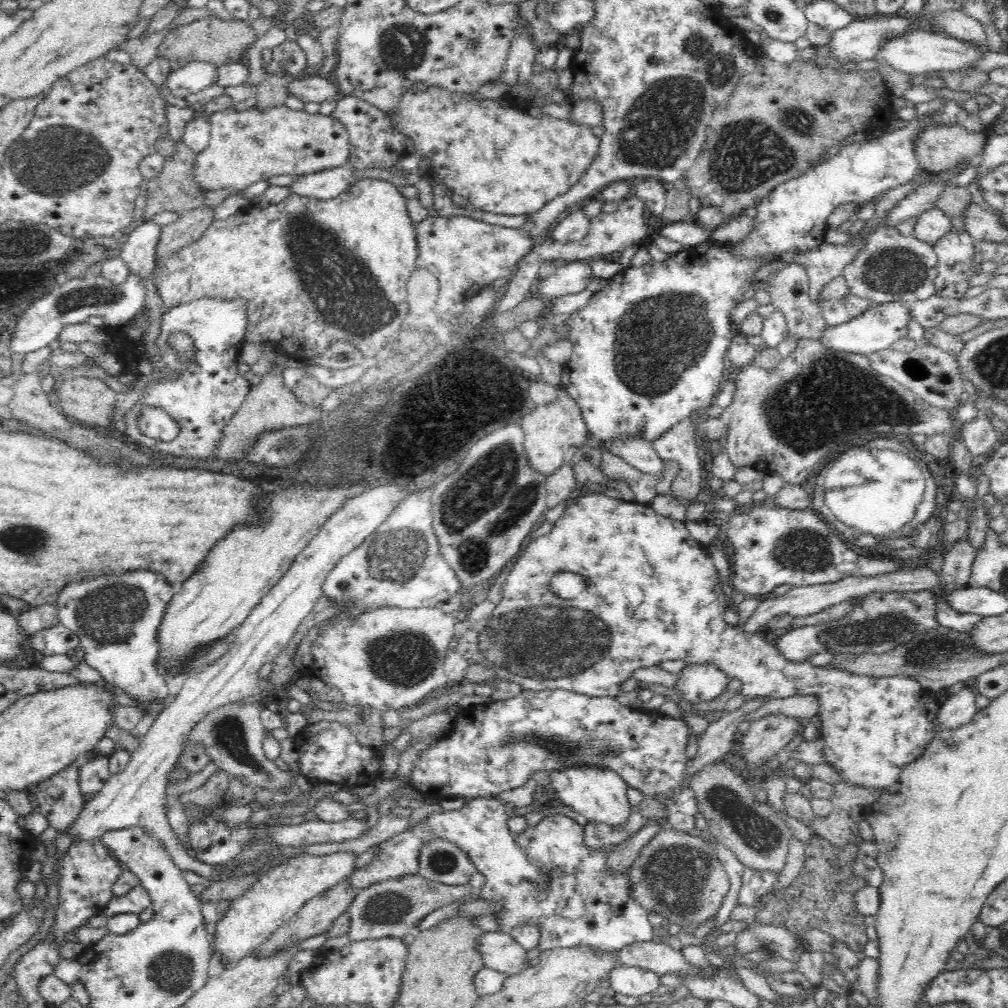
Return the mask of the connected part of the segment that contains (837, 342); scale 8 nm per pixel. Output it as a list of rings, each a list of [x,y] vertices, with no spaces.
[[[886,302],[870,306],[862,316],[856,316],[844,324],[828,327],[819,338],[819,341],[828,350],[850,352],[852,354],[869,355],[879,350],[886,350],[897,340],[908,334],[908,320],[912,319],[908,304],[901,302]]]

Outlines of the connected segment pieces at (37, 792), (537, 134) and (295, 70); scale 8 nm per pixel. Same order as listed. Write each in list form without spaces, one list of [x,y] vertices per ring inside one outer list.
[[[72,762],[70,766],[66,766],[64,770],[58,771],[58,774],[54,774],[45,781],[39,782],[31,790],[31,798],[38,802],[37,812],[44,815],[47,824],[56,828],[57,832],[69,830],[85,805],[87,796],[82,794],[79,787],[79,772],[79,767]]]
[[[414,83],[402,96],[398,103],[398,112],[390,116],[391,124],[396,131],[402,133],[406,139],[412,141],[414,145],[414,153],[419,154],[428,161],[430,165],[426,171],[430,176],[430,172],[438,175],[444,185],[450,188],[453,193],[465,197],[473,208],[477,210],[482,209],[486,212],[493,212],[494,214],[507,214],[508,216],[518,216],[519,214],[532,215],[538,212],[545,204],[554,200],[554,198],[567,194],[586,174],[590,166],[597,158],[601,138],[598,138],[590,126],[581,126],[575,124],[571,118],[572,103],[568,101],[564,105],[556,104],[552,101],[545,101],[541,106],[542,115],[540,118],[534,118],[529,114],[529,106],[522,105],[520,98],[502,97],[500,99],[481,98],[479,93],[455,93],[448,91],[446,88],[430,86],[422,83]]]
[[[286,39],[281,45],[273,48],[271,63],[267,68],[263,68],[264,76],[272,73],[288,73],[294,78],[307,67],[307,64],[308,57],[304,49],[298,42]]]

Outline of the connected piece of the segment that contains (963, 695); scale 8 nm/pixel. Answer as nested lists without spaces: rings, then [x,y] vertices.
[[[967,686],[955,694],[950,694],[935,718],[935,722],[938,724],[938,733],[965,726],[974,718],[976,712],[978,712],[976,695],[972,688]]]

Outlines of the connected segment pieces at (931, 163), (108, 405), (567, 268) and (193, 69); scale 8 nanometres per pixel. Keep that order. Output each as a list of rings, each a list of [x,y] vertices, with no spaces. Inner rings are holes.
[[[959,122],[948,126],[926,126],[918,138],[914,140],[916,159],[920,167],[928,173],[944,173],[956,170],[962,162],[972,162],[982,154],[987,142],[985,130],[981,132],[968,132]]]
[[[76,377],[66,379],[57,392],[59,409],[67,417],[74,417],[86,426],[105,428],[115,413],[120,397],[98,378]]]
[[[573,261],[557,268],[555,274],[539,279],[538,294],[544,298],[558,298],[568,294],[578,294],[588,288],[593,277],[586,261]]]
[[[202,57],[171,71],[166,84],[172,96],[185,99],[190,94],[198,94],[208,86],[216,85],[216,82],[218,82],[218,66]]]

